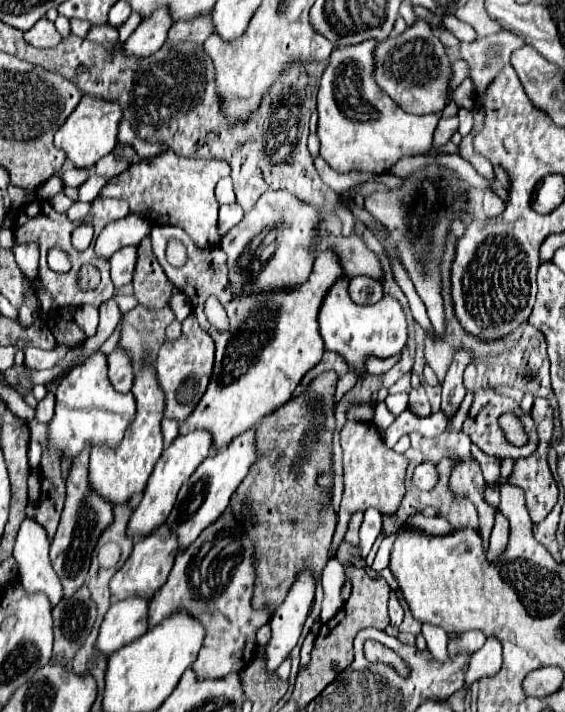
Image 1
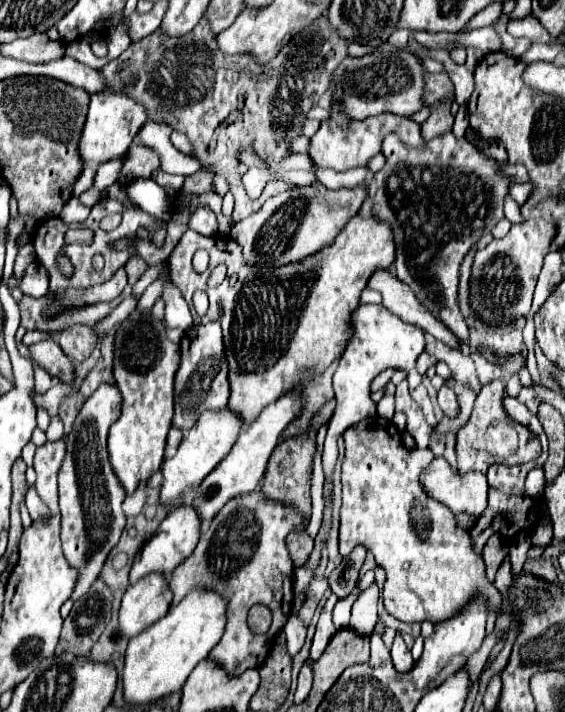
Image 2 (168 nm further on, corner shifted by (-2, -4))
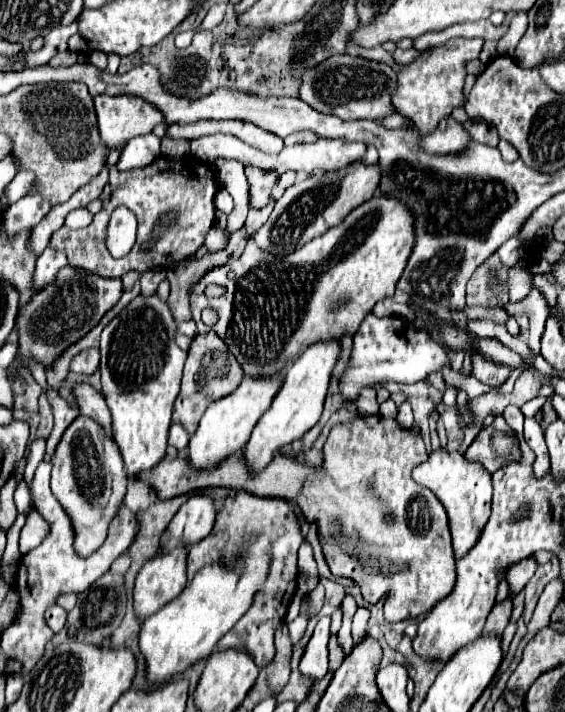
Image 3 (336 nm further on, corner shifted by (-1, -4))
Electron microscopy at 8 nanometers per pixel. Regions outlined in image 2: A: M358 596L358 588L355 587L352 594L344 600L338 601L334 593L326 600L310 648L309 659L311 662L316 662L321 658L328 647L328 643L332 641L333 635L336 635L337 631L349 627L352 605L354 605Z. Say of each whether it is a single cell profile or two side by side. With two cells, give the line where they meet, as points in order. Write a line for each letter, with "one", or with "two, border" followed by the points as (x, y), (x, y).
A: two, border (339, 601), (332, 608), (332, 622), (337, 630)

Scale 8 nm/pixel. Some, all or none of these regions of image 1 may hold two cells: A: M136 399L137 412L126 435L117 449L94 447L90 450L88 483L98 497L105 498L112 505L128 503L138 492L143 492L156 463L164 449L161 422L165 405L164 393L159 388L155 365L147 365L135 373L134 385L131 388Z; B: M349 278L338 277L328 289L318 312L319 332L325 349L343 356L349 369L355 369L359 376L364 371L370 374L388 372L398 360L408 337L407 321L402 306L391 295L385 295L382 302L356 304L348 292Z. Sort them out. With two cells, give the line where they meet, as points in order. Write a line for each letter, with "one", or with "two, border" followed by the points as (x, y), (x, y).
A: one
B: two, border (398, 353), (384, 358), (370, 354), (364, 360), (365, 370)

